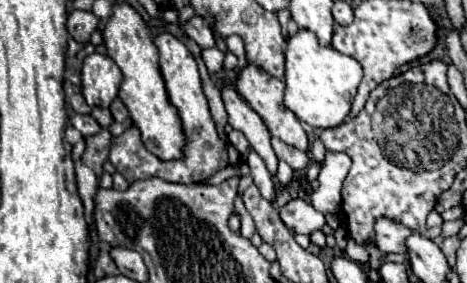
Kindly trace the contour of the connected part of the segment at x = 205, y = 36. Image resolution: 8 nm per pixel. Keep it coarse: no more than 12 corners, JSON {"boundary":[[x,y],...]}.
{"boundary":[[201,16],[179,26],[201,48],[213,48],[213,30]]}

